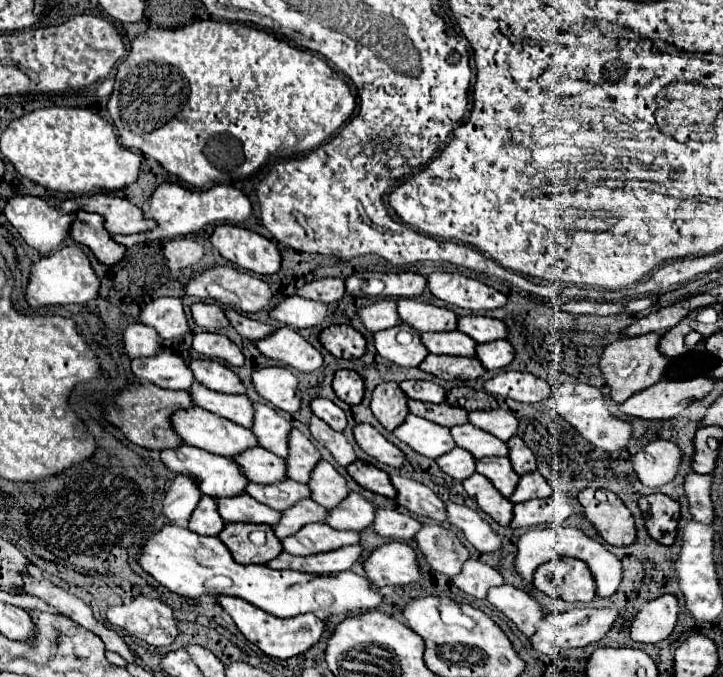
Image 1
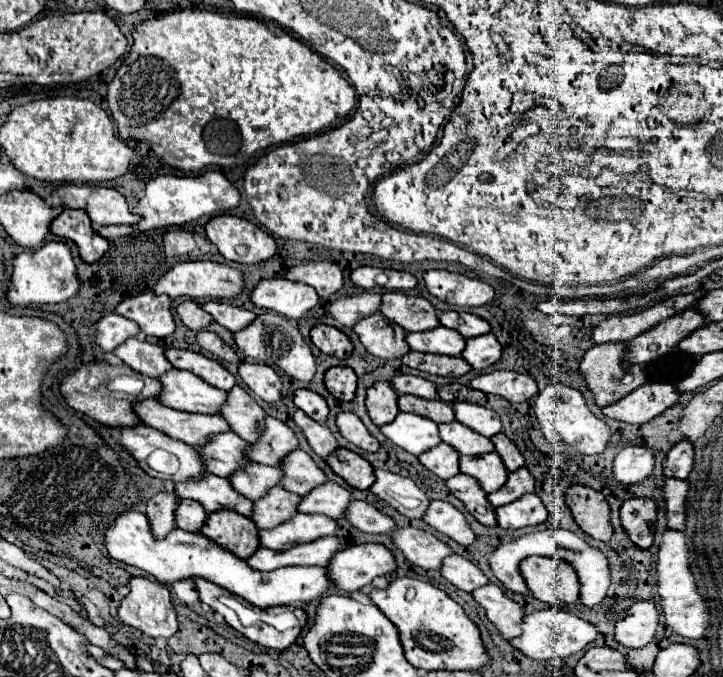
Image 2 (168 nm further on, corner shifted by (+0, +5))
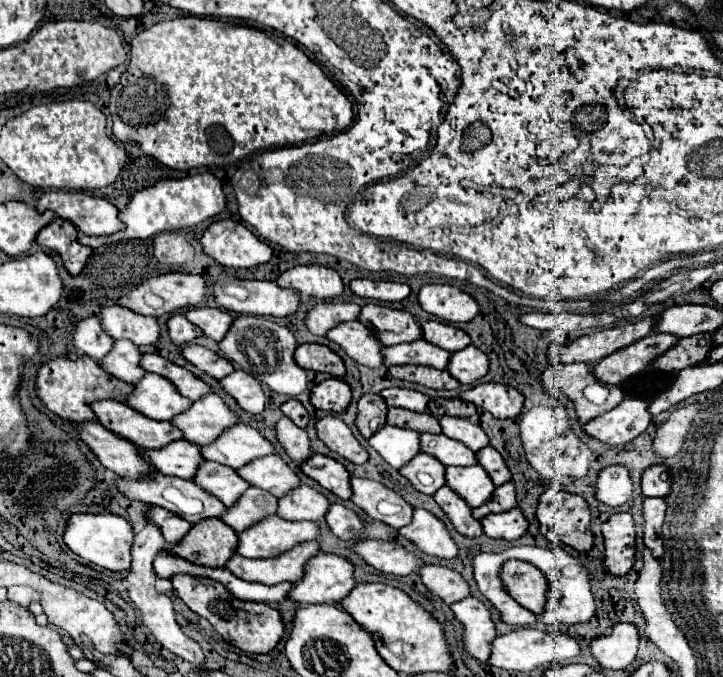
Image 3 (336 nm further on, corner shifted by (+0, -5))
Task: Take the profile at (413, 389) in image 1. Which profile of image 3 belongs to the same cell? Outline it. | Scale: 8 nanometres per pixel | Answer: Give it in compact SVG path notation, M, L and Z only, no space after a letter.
M399 387L383 389L381 397L389 407L401 407L409 411L427 411L427 403L429 403L427 395L413 389L399 389Z

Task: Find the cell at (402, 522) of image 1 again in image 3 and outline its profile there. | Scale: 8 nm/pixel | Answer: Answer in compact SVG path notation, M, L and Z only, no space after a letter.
M329 505L325 513L325 523L343 541L355 541L363 529L359 517L343 505Z

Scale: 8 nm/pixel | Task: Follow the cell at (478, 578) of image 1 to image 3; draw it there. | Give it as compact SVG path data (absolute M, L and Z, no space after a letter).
M425 565L419 571L423 585L441 601L445 603L455 603L461 601L469 595L469 585L465 583L465 579L449 569L449 567L441 567L441 565Z

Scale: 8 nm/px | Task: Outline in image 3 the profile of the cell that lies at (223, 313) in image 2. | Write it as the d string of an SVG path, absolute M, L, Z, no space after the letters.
M193 307L185 313L185 317L197 325L203 335L207 335L213 341L221 341L225 337L225 331L229 327L229 323L233 321L233 317L217 307Z

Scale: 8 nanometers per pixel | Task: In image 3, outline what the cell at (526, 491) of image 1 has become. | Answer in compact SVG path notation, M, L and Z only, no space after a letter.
M509 481L509 483L499 485L499 487L493 491L491 499L487 499L487 503L483 503L481 507L475 507L475 509L471 511L471 515L473 515L475 519L483 519L483 517L489 515L489 513L509 511L509 509L513 509L515 505L517 505L517 501L515 501L515 485Z

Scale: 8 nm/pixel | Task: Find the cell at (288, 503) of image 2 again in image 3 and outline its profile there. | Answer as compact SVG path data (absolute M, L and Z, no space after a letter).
M249 487L219 519L225 525L229 525L235 533L241 533L253 523L275 513L277 513L277 499L269 495L269 491Z

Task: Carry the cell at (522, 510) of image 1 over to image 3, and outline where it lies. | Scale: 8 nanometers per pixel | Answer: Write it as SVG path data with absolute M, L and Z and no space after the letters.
M515 507L515 509L503 511L503 513L487 515L485 519L481 519L481 527L487 537L515 541L527 531L527 521L521 515L521 511Z

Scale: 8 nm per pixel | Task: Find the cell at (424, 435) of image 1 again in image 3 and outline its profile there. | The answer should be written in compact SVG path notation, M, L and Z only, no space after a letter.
M383 425L369 437L369 445L395 469L401 469L419 453L419 433Z

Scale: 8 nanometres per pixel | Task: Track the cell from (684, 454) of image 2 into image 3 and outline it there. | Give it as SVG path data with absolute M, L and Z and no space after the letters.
M653 465L645 469L641 477L641 495L643 497L665 497L671 489L671 475L665 465Z

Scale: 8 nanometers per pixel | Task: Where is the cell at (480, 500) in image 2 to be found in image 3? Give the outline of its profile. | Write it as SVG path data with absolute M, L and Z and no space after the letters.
M439 487L439 491L433 493L433 499L453 523L453 529L457 533L465 537L479 537L483 533L481 523L471 515L471 507L467 507L467 503L459 495L453 495L449 487Z

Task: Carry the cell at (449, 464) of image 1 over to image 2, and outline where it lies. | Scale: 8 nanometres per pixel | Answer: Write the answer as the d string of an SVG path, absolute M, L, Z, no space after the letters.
M439 443L437 447L421 453L419 461L429 471L433 471L437 477L441 477L445 481L459 473L459 453L453 451L451 445L447 445L447 443Z

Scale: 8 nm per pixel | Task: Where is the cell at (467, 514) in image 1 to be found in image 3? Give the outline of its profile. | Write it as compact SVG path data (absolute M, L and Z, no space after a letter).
M413 509L411 523L401 527L399 533L429 557L453 559L459 553L445 525L425 509Z

